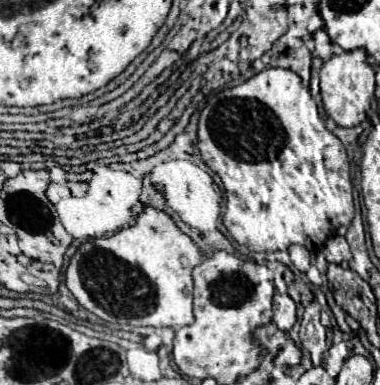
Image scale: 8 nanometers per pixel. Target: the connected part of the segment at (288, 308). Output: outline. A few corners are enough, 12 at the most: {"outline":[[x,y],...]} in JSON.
{"outline":[[275,294],[273,322],[289,332],[297,322],[291,296]]}

